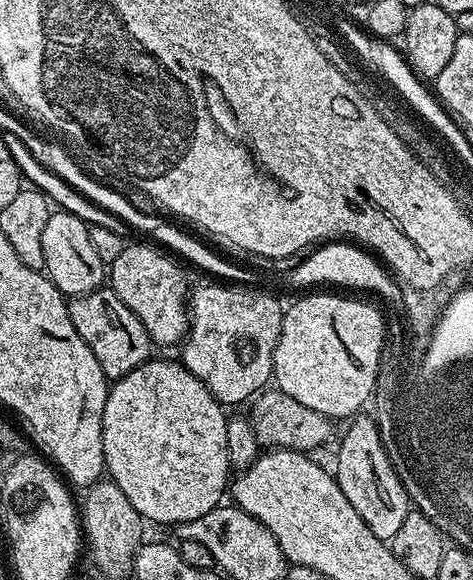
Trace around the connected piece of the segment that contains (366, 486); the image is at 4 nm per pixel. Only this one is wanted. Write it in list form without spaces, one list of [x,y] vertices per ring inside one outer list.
[[[355,418],[350,425],[338,443],[338,460],[332,466],[332,474],[338,480],[344,497],[348,497],[352,509],[360,513],[364,525],[368,525],[376,537],[389,541],[396,537],[400,525],[404,525],[404,517],[408,517],[408,504],[405,502],[400,477],[393,471],[381,436],[374,434],[370,418]]]

